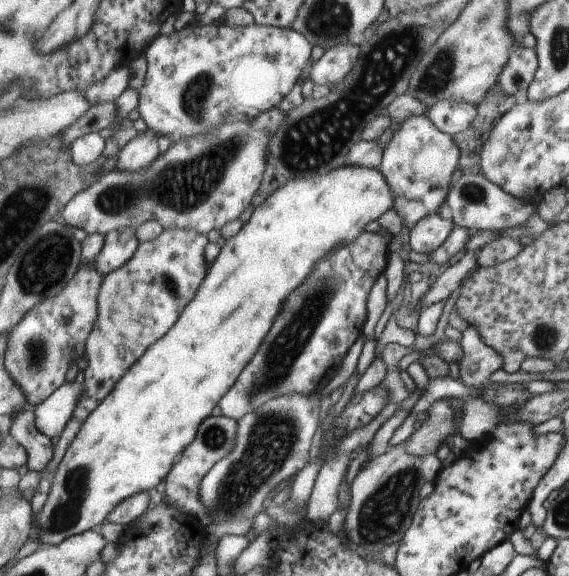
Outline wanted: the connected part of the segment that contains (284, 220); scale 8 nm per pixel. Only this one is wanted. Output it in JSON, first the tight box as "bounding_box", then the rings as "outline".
{"bounding_box":[38,165,394,546],"outline":[[[344,165],[331,173],[321,177],[311,179],[292,179],[285,186],[279,188],[265,203],[262,203],[251,216],[250,222],[244,225],[244,228],[234,238],[229,239],[226,245],[222,248],[220,255],[214,260],[214,264],[209,270],[208,278],[205,280],[204,286],[201,288],[196,299],[189,304],[181,319],[177,322],[177,326],[173,328],[162,340],[159,340],[149,351],[144,358],[136,364],[132,371],[117,384],[113,390],[113,394],[105,400],[106,404],[102,404],[102,408],[97,408],[98,412],[94,411],[93,415],[86,421],[82,432],[78,438],[72,443],[65,459],[56,470],[53,479],[52,488],[48,500],[39,515],[40,533],[38,540],[42,542],[42,546],[59,545],[72,536],[81,535],[82,533],[104,524],[106,520],[110,520],[109,516],[121,506],[125,500],[132,498],[138,493],[152,490],[158,484],[162,484],[167,480],[169,472],[173,471],[174,465],[181,459],[184,450],[188,448],[201,431],[200,426],[212,416],[212,412],[218,408],[222,399],[232,391],[234,384],[238,382],[242,374],[246,370],[246,366],[252,362],[252,358],[258,354],[258,350],[264,346],[268,334],[274,328],[276,318],[280,316],[284,302],[308,280],[308,276],[314,272],[314,268],[318,266],[320,260],[324,260],[324,256],[328,256],[336,246],[349,245],[355,240],[361,238],[366,232],[366,226],[372,220],[382,218],[382,214],[386,210],[393,208],[394,196],[392,189],[388,188],[389,184],[384,184],[384,173],[380,168],[359,167],[358,165]]]}

